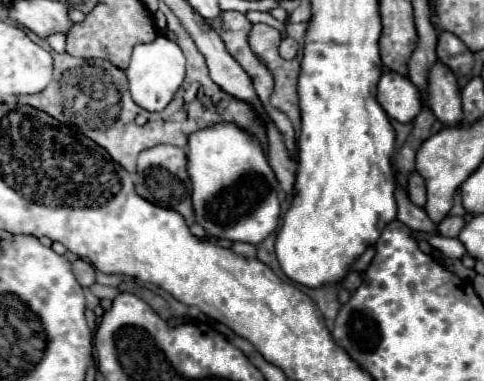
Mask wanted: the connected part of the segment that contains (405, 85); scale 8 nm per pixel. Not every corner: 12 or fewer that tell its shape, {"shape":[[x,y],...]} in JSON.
{"shape":[[392,71],[376,99],[386,115],[410,123],[422,111],[418,89]]}

